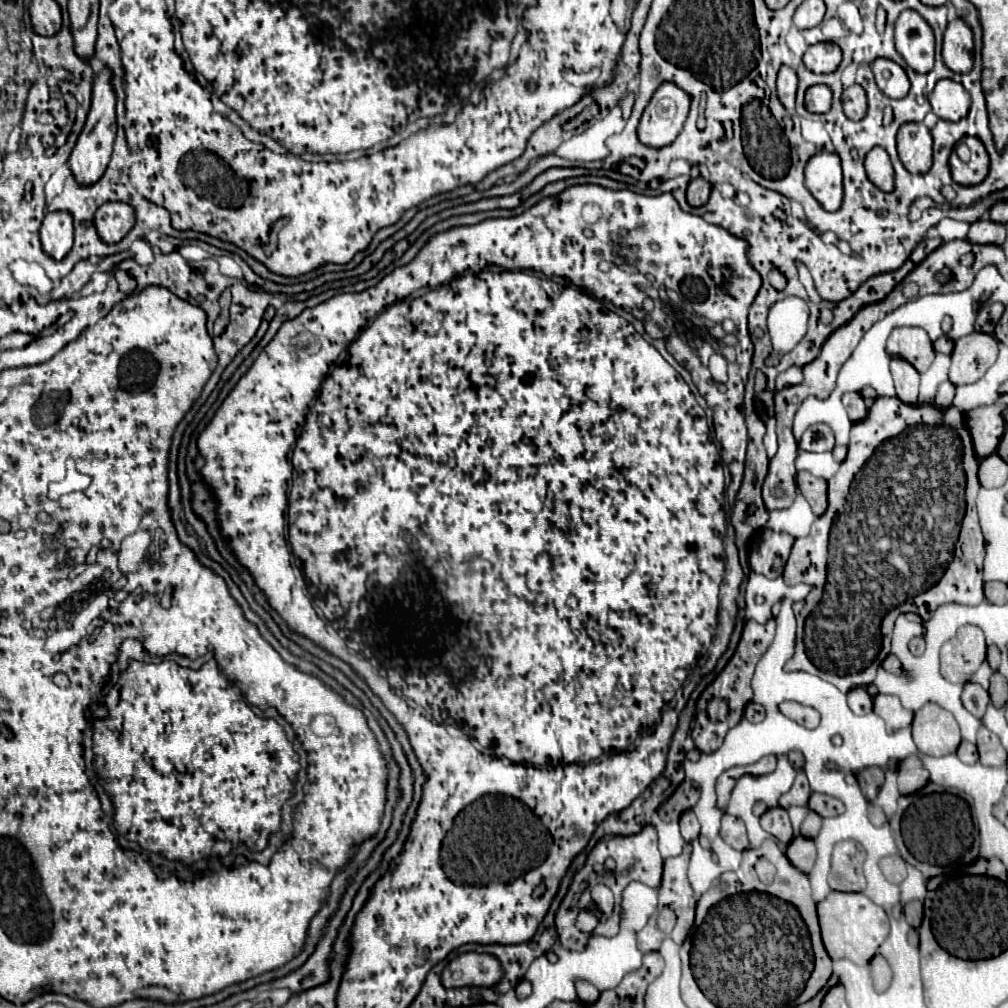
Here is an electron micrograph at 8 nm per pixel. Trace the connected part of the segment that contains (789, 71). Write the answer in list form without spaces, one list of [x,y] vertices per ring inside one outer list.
[[[782,65],[780,71],[778,71],[778,97],[782,101],[782,105],[790,111],[790,113],[796,113],[794,111],[794,99],[796,99],[796,87],[798,87],[798,75],[792,67],[788,65]]]

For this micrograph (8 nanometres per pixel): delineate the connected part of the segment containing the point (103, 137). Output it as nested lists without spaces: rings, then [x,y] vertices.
[[[104,67],[96,77],[92,85],[92,107],[86,119],[86,125],[72,149],[72,155],[68,159],[68,165],[80,185],[92,185],[96,183],[102,173],[106,171],[106,165],[112,155],[112,143],[116,135],[116,93],[112,87],[112,71]]]

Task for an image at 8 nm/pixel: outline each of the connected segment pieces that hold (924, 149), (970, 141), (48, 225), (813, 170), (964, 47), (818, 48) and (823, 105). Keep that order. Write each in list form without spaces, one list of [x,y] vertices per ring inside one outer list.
[[[906,123],[898,131],[898,155],[910,173],[928,173],[932,167],[932,135],[924,123]]]
[[[966,137],[964,143],[970,147],[972,157],[968,163],[960,161],[958,155],[952,151],[950,155],[950,171],[951,176],[956,183],[960,185],[978,185],[986,175],[988,175],[988,167],[990,167],[990,159],[988,153],[984,149],[984,143],[976,137]]]
[[[54,211],[46,213],[42,227],[40,227],[40,241],[42,249],[54,257],[62,259],[72,249],[74,227],[72,227],[72,215],[68,211]]]
[[[820,151],[806,163],[806,187],[814,199],[826,209],[836,211],[842,205],[842,169],[840,157],[836,153]]]
[[[956,17],[948,23],[944,33],[942,57],[944,63],[956,73],[968,73],[972,69],[972,51],[974,51],[974,35],[964,19]]]
[[[816,43],[804,53],[804,65],[814,73],[832,73],[842,61],[842,51],[836,43]]]
[[[812,85],[806,91],[806,109],[812,113],[828,113],[832,105],[832,91],[828,85]]]

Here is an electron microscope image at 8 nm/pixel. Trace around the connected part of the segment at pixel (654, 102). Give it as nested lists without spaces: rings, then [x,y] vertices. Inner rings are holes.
[[[662,83],[652,95],[648,107],[644,109],[644,115],[638,125],[638,139],[650,147],[670,145],[686,121],[690,99],[692,97],[674,83]],[[662,99],[674,101],[674,109],[666,107],[658,111],[658,103]]]

